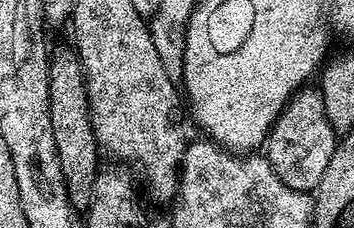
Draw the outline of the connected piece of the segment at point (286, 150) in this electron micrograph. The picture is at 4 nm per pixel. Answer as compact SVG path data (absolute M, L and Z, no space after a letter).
M303 88L292 94L284 105L267 136L265 157L269 160L273 172L277 172L277 176L281 176L281 180L285 180L289 188L315 192L321 184L321 176L324 175L329 160L333 157L337 135L325 116L323 95L318 89L307 89Z

